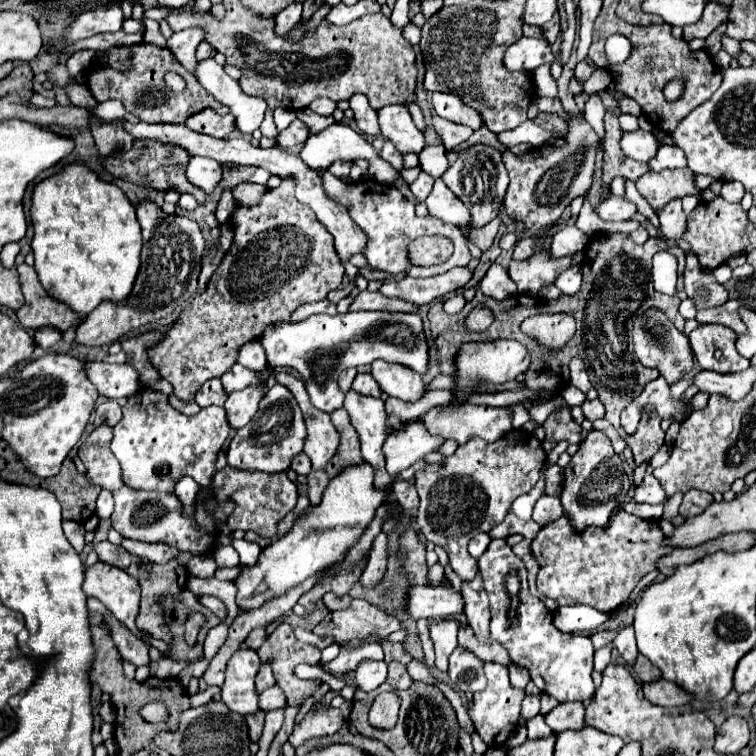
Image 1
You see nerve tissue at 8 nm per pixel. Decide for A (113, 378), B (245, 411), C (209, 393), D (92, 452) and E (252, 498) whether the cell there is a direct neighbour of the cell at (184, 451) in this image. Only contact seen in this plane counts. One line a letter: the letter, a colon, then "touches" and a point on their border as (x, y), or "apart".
A: touches (134, 392)
B: touches (226, 417)
C: touches (212, 404)
D: touches (115, 456)
E: touches (212, 478)

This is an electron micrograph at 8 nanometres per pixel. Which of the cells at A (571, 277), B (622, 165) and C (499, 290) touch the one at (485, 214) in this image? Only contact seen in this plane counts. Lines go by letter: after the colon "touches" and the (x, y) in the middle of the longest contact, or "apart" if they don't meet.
A: apart
B: apart
C: apart

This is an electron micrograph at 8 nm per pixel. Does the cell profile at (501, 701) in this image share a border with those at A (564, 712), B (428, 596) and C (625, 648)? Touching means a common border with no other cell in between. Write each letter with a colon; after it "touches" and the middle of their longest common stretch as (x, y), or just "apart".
A: apart
B: apart
C: apart

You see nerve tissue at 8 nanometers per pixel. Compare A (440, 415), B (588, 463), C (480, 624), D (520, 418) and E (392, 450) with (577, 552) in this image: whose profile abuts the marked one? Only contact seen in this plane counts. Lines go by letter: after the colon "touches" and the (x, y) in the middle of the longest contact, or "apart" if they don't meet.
A: apart
B: touches (583, 529)
C: apart
D: apart
E: apart

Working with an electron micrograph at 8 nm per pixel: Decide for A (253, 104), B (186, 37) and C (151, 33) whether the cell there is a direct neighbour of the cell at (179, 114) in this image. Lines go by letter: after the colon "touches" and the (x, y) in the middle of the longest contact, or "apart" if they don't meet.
A: touches (210, 94)
B: touches (179, 61)
C: touches (154, 45)

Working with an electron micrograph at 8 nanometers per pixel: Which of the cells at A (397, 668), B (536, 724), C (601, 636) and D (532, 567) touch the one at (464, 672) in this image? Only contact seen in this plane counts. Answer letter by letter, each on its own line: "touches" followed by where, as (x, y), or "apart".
A: apart
B: apart
C: apart
D: apart

